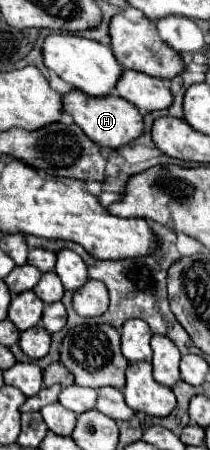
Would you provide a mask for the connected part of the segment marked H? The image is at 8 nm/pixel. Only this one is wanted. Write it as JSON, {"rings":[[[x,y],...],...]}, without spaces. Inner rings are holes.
{"rings":[[[73,89],[69,95],[65,95],[63,109],[65,109],[65,113],[69,113],[73,117],[73,121],[83,129],[83,133],[91,141],[95,141],[97,145],[107,147],[107,149],[125,147],[145,133],[143,115],[139,113],[139,109],[115,95],[109,95],[107,99],[91,99],[89,95],[83,95],[81,91]]]}

